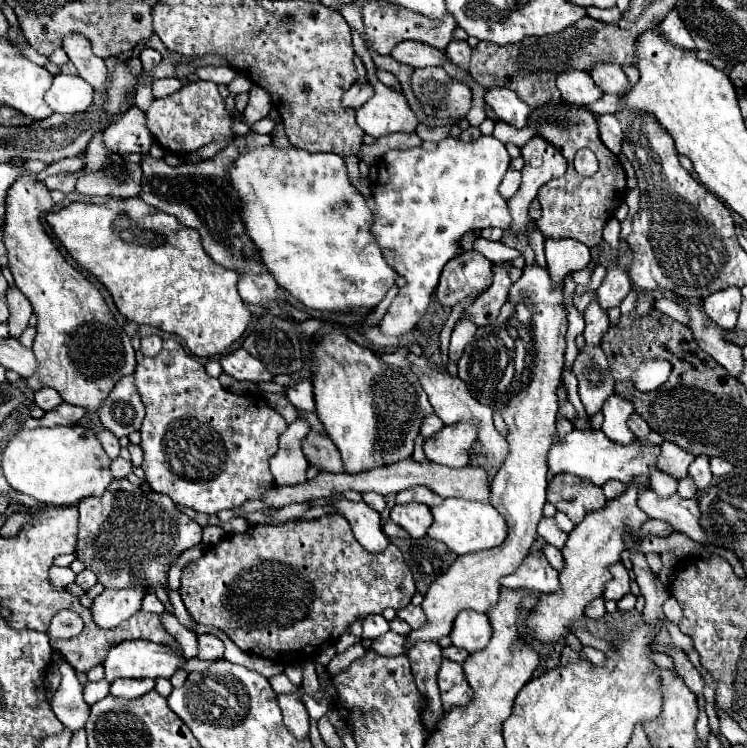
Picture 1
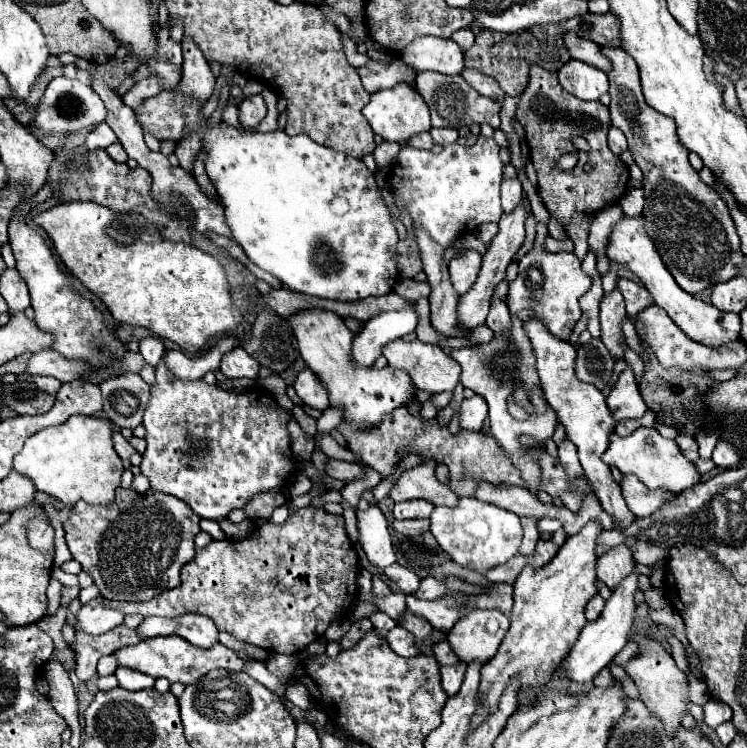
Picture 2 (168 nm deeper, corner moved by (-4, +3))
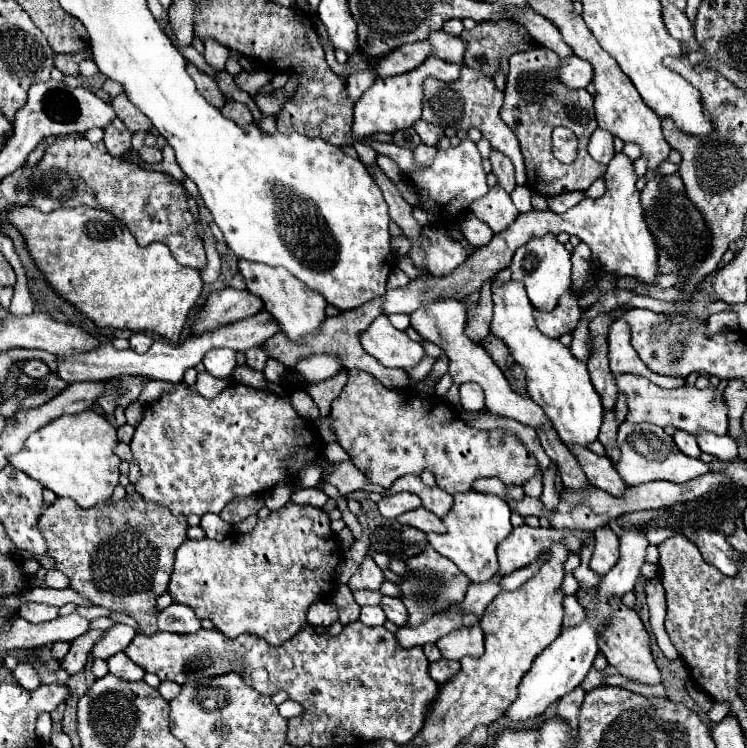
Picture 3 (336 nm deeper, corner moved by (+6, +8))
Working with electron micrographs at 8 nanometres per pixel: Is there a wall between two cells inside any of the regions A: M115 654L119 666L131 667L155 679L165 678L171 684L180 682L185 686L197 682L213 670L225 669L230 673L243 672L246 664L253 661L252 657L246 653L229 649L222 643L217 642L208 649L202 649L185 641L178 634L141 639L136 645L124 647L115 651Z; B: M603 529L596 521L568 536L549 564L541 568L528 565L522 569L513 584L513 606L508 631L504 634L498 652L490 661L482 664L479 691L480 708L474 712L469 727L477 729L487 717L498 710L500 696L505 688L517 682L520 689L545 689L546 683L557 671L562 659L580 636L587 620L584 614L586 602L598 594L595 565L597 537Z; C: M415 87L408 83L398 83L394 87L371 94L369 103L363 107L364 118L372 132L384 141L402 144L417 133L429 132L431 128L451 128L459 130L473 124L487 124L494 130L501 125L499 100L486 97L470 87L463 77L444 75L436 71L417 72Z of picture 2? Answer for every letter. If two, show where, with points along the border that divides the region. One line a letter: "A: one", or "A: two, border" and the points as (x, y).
A: one
B: one
C: two, border (415, 86), (416, 91), (427, 104), (431, 127)

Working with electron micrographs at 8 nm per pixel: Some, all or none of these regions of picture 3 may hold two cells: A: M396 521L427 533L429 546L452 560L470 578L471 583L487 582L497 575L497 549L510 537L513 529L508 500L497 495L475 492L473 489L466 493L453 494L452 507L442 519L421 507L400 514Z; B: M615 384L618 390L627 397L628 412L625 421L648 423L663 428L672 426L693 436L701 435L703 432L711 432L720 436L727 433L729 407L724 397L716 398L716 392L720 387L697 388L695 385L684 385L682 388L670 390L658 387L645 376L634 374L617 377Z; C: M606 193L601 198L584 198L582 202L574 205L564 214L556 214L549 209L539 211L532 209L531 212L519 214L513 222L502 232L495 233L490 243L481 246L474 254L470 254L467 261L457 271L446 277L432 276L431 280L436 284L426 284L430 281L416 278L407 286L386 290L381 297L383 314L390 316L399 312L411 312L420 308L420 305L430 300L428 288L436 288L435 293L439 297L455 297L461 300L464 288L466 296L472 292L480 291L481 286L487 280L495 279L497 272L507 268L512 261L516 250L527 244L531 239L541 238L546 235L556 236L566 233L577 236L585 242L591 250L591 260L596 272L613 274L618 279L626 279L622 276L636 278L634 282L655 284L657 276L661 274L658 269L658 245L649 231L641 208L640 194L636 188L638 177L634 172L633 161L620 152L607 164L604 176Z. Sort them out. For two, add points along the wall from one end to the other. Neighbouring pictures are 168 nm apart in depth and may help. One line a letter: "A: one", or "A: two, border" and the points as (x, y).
A: two, border (441, 519), (444, 530), (440, 532), (429, 531), (427, 533)
B: one
C: one

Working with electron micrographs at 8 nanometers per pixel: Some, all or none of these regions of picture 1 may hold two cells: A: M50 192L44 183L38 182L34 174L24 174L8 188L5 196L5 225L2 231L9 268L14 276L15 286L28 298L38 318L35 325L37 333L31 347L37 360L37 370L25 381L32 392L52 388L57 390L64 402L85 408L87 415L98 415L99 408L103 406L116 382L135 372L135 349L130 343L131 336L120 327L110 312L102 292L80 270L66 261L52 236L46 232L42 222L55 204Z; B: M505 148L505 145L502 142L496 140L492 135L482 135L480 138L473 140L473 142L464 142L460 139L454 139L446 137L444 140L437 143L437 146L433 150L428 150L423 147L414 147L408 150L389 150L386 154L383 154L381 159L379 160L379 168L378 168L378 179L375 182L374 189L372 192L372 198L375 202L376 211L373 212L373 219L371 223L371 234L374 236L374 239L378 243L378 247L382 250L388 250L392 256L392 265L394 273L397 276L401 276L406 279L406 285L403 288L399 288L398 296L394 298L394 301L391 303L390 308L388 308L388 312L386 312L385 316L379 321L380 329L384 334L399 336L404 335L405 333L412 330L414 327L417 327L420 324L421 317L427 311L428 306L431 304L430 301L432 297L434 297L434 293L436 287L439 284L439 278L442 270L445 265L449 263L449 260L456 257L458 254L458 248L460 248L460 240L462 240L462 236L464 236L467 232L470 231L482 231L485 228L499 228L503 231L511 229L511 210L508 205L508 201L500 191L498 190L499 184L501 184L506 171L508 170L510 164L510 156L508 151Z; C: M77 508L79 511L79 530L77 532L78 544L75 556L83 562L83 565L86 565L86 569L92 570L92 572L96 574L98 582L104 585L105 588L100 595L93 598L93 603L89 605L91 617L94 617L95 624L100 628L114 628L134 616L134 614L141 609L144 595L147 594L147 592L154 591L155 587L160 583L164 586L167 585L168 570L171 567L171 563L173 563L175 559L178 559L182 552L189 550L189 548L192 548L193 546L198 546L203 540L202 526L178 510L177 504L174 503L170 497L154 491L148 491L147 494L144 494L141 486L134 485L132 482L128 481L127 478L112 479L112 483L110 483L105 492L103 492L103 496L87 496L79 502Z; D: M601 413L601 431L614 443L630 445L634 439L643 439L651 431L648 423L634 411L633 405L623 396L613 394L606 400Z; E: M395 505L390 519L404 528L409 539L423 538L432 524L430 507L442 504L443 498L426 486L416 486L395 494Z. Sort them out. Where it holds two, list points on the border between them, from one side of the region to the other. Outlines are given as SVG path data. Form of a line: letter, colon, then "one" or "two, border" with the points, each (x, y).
A: one
B: one
C: two, border (105, 589), (138, 584), (147, 591)
D: two, border (635, 411), (626, 422), (636, 438)
E: two, border (396, 504), (415, 501), (425, 503), (429, 507)

